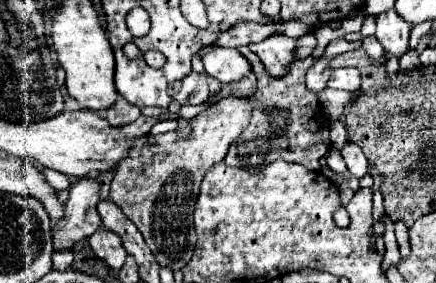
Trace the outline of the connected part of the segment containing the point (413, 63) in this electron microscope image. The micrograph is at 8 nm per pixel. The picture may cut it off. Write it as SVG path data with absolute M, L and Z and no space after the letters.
M407 51L401 59L399 59L399 69L401 71L411 71L411 69L415 69L417 65L419 65L419 57L417 57L417 51Z

